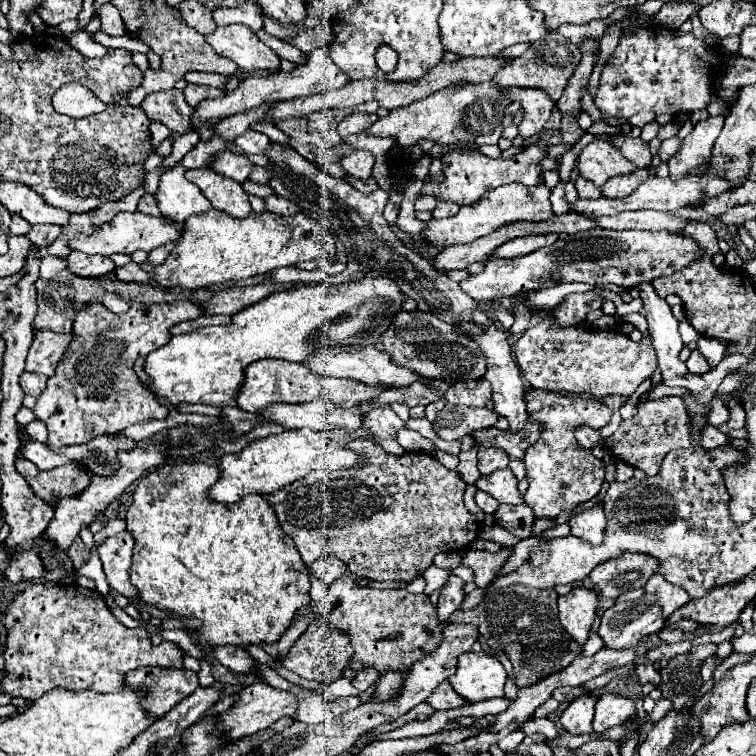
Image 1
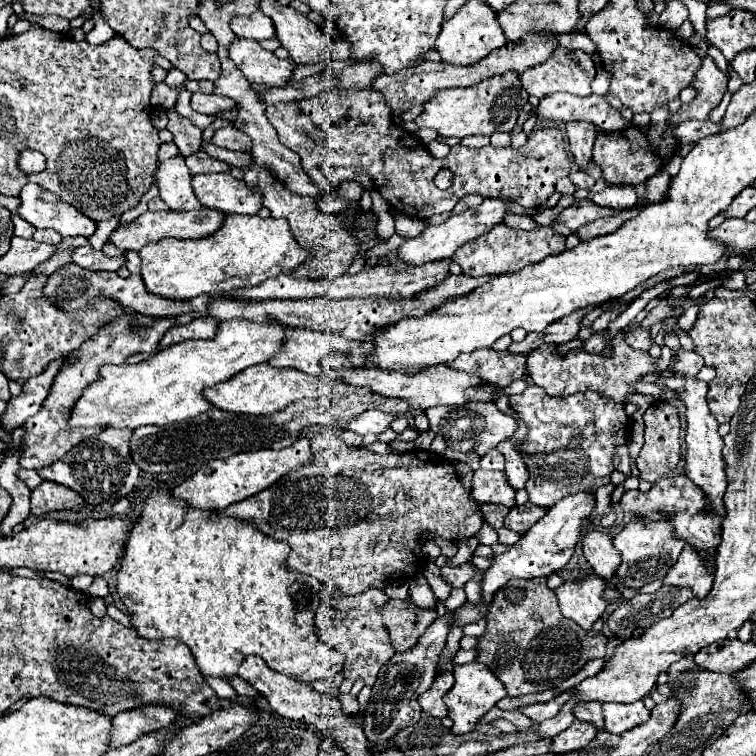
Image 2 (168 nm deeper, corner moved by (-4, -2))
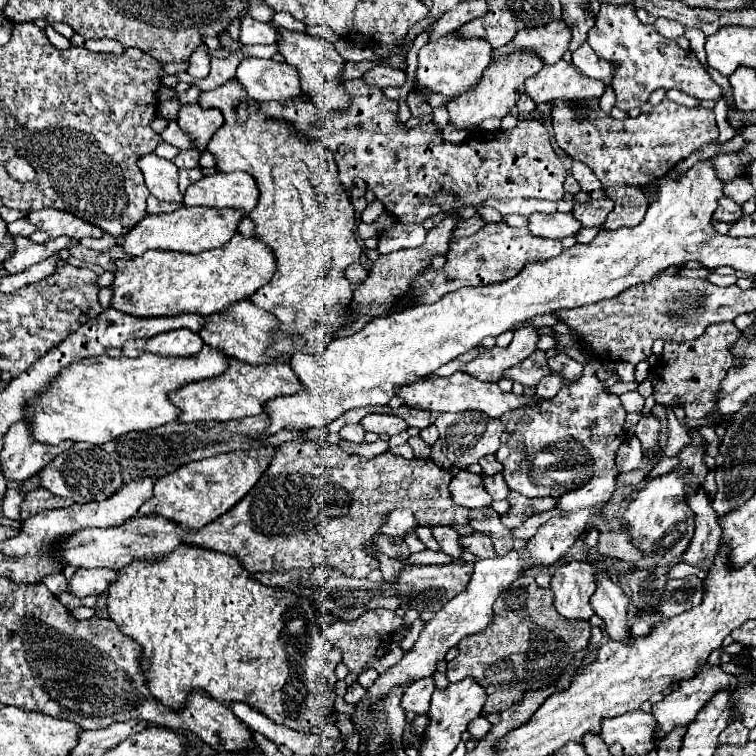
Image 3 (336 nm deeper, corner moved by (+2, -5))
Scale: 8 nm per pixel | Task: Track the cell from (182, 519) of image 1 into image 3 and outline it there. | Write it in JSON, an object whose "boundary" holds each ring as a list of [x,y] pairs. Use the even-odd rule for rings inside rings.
{"boundary":[[[180,543],[164,559],[158,559],[158,561],[144,561],[144,559],[132,561],[130,565],[126,565],[124,569],[118,571],[118,579],[108,589],[108,615],[124,635],[132,637],[136,643],[140,643],[144,647],[144,655],[142,655],[144,663],[142,665],[146,669],[148,687],[150,687],[150,691],[152,691],[152,695],[156,699],[170,705],[172,709],[180,709],[184,705],[184,701],[186,701],[186,695],[192,689],[204,689],[214,699],[218,699],[222,703],[244,701],[244,703],[252,705],[254,709],[268,715],[270,719],[274,719],[280,725],[286,725],[286,727],[290,727],[294,731],[310,733],[310,729],[320,725],[324,715],[334,705],[334,697],[336,697],[334,683],[338,681],[336,675],[334,675],[334,669],[342,661],[342,653],[338,649],[334,649],[334,653],[332,653],[330,643],[326,639],[322,639],[322,631],[318,631],[318,619],[316,619],[316,611],[314,611],[312,603],[306,597],[298,597],[294,591],[288,591],[288,589],[282,589],[282,587],[268,587],[268,585],[256,581],[252,577],[252,573],[242,565],[242,561],[238,557],[234,557],[234,555],[202,549],[202,547],[196,547],[196,545],[190,545],[190,543]]]}

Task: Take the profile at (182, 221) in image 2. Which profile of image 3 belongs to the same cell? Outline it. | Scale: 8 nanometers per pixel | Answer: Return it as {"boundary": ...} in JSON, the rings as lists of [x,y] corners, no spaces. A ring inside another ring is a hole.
{"boundary":[[[180,207],[174,213],[146,215],[134,229],[130,229],[120,245],[128,255],[142,255],[148,249],[170,249],[182,253],[202,253],[214,247],[222,247],[238,229],[244,215],[230,209],[210,209],[210,207]]]}

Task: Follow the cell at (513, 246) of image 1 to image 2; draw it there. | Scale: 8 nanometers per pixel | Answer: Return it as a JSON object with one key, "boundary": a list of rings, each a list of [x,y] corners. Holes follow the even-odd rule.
{"boundary":[[[496,224],[496,228],[484,232],[484,236],[478,236],[476,240],[470,240],[468,244],[462,244],[454,256],[452,262],[456,262],[462,268],[462,274],[466,276],[492,276],[492,274],[506,274],[506,272],[518,272],[528,264],[534,264],[538,260],[544,260],[546,256],[554,256],[556,252],[564,252],[566,238],[560,236],[552,226],[538,226],[532,232],[508,228],[506,224]]]}

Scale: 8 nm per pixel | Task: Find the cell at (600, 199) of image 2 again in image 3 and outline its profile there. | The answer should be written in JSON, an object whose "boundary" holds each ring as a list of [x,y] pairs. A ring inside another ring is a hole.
{"boundary":[[[600,199],[600,201],[588,201],[588,203],[576,203],[572,213],[582,223],[582,227],[598,227],[604,223],[608,213],[614,209],[612,199]]]}

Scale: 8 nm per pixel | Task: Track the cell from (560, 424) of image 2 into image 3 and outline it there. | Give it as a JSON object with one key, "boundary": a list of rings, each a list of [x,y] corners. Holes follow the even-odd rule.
{"boundary":[[[588,363],[584,375],[562,387],[554,399],[538,399],[538,405],[526,403],[500,417],[504,423],[502,447],[496,457],[504,465],[504,479],[510,489],[524,497],[554,497],[586,483],[594,473],[612,469],[616,449],[624,441],[626,411],[620,399],[606,393],[596,377],[600,363]]]}

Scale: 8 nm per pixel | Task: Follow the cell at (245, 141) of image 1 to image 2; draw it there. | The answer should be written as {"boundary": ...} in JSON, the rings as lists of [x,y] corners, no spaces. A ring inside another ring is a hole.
{"boundary":[[[230,126],[216,130],[216,132],[212,134],[210,142],[212,142],[214,146],[226,148],[226,150],[238,150],[238,152],[242,152],[244,148],[250,148],[250,146],[252,146],[252,140],[250,140],[244,132],[236,130],[236,128],[230,128]]]}

